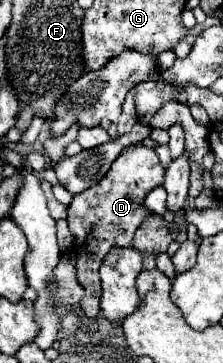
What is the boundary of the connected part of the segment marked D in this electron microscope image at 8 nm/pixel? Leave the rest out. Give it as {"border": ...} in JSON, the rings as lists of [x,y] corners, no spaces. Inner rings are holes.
{"border":[[[140,144],[130,146],[126,152],[122,152],[108,174],[92,188],[86,190],[86,194],[76,194],[68,206],[68,226],[72,234],[76,236],[74,244],[74,256],[76,256],[76,270],[78,280],[84,286],[86,294],[80,300],[80,308],[86,316],[96,318],[100,312],[100,278],[98,268],[104,256],[112,246],[132,246],[132,238],[136,228],[142,224],[148,210],[142,206],[144,196],[160,186],[164,182],[164,168],[160,166],[158,154],[154,148]]]}

